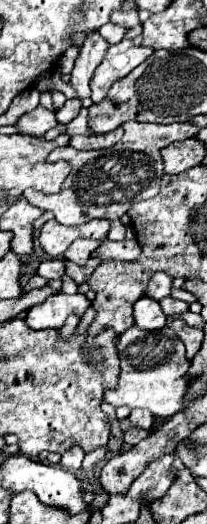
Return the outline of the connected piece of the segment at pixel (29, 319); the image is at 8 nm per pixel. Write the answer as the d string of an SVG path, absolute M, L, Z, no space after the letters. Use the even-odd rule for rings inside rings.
M56 292L50 298L46 298L42 304L32 306L26 314L26 324L34 330L42 330L42 328L62 328L66 318L70 314L74 316L84 316L84 312L90 308L90 300L84 294L64 294L64 292Z

